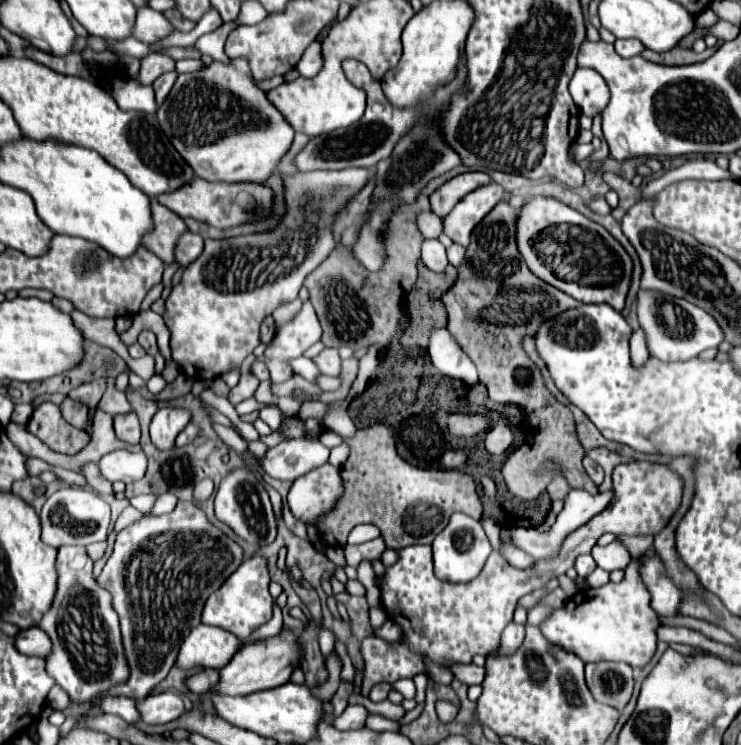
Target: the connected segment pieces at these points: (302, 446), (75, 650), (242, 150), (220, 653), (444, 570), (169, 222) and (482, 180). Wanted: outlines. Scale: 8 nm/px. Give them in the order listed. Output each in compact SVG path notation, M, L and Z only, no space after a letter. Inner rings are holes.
M289 440L269 448L259 464L275 480L295 480L313 470L313 464L325 464L327 458L329 448L317 440Z
M85 546L59 548L55 568L59 574L55 602L39 620L39 628L53 642L51 654L45 658L45 666L47 674L69 692L73 702L83 702L95 698L95 694L103 694L107 686L115 686L115 682L123 682L123 678L127 678L127 660L119 634L119 618L111 606L111 594L107 594L107 590L103 590L103 586L99 586L99 582L93 578L93 560L87 556ZM71 604L81 606L81 610L89 608L93 626L91 632L87 628L83 630L83 626L71 618L67 612L67 606Z
M243 58L233 64L213 62L199 72L179 74L169 96L157 110L159 126L171 140L183 160L195 170L195 176L209 182L263 182L277 168L281 156L289 150L295 130L285 122L281 112L271 106L265 92L251 82L251 70Z
M199 624L183 642L177 656L177 666L185 670L195 666L219 670L225 664L229 664L235 652L243 646L245 642L239 642L239 638L235 638L231 632L223 628Z
M455 512L449 518L449 524L435 536L433 542L435 576L443 582L471 582L485 566L485 560L489 558L491 550L493 548L481 528L481 522L463 512Z
M157 200L151 202L151 218L153 218L153 228L143 236L143 246L159 254L159 258L165 264L171 264L175 260L173 256L175 242L187 230L187 226L175 212L157 204Z
M465 172L465 174L459 174L451 180L447 180L445 184L441 184L431 196L429 196L429 202L431 202L431 210L437 214L437 216L447 216L453 206L469 192L473 192L475 188L479 186L485 186L487 182L491 182L489 174L485 172Z

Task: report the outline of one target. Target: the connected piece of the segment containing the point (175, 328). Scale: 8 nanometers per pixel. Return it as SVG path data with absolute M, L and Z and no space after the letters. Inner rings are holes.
M345 168L337 172L297 172L297 174L279 174L283 178L285 188L285 214L277 228L259 232L259 234L247 234L237 238L225 238L225 240L205 240L205 250L201 256L191 262L183 270L181 282L173 286L171 296L165 300L165 326L171 332L171 354L173 360L181 366L183 374L193 380L215 380L221 374L239 368L241 362L253 354L253 350L261 344L259 328L261 322L273 314L275 308L281 304L293 302L303 286L303 280L329 256L329 252L335 248L333 238L333 222L337 214L349 204L349 200L359 194L365 184L373 178L373 172L367 168ZM297 246L297 256L289 256L289 248Z

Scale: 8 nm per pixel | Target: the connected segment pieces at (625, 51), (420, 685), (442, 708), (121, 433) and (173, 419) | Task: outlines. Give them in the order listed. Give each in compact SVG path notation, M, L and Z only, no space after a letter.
M617 39L615 40L615 50L617 54L621 54L623 58L631 58L631 56L637 56L641 54L645 46L637 39Z
M420 673L413 678L413 681L416 686L415 700L417 704L421 704L425 701L428 677L425 674Z
M439 702L437 704L437 714L439 714L441 722L449 724L449 722L453 722L453 718L457 714L457 706L453 706L451 702Z
M133 412L129 414L119 414L113 418L113 430L117 434L119 440L127 442L127 444L139 444L139 420Z
M161 408L149 426L151 442L157 446L157 450L171 450L175 446L177 434L189 424L189 412L181 408Z

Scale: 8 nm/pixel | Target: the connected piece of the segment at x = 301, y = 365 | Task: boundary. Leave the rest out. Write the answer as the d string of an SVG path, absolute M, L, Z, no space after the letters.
M299 356L299 358L291 360L291 368L293 368L295 374L299 374L299 376L303 376L305 380L311 380L311 382L313 382L313 380L317 378L317 374L319 374L317 366L315 366L309 358L305 358L305 356Z

